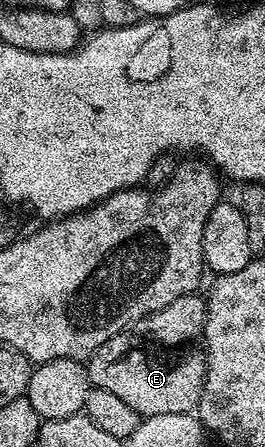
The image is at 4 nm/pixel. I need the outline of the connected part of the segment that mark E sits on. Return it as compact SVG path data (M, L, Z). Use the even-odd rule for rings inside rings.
M192 292L181 296L173 300L173 304L154 310L144 318L138 318L126 330L105 340L105 344L101 344L101 348L97 348L97 352L93 352L85 362L90 385L113 392L125 400L129 408L149 418L162 414L191 414L199 405L203 382L207 378L206 357L197 349L199 327L202 327L206 317L207 303L197 295L198 293Z

